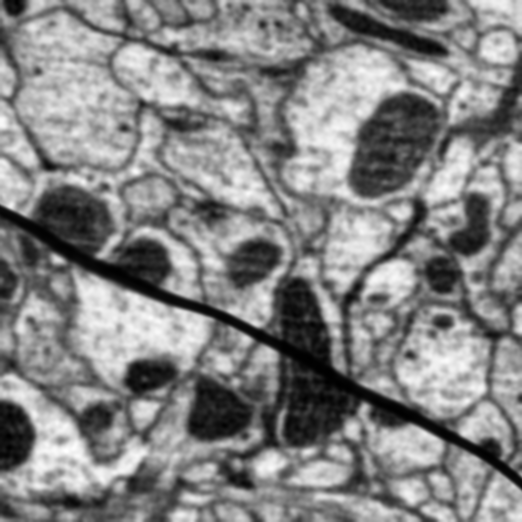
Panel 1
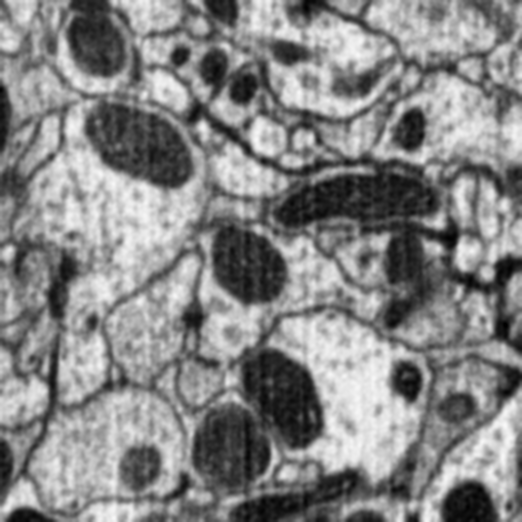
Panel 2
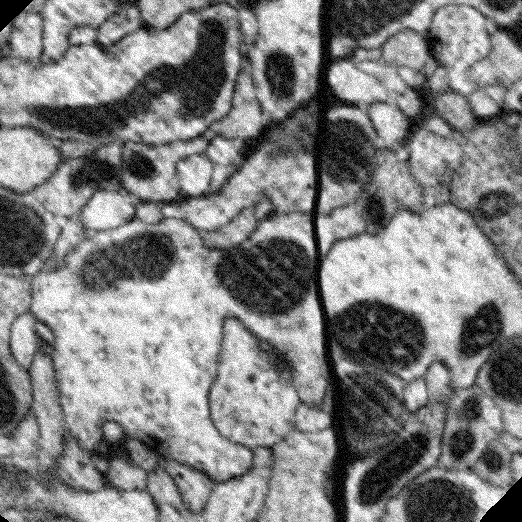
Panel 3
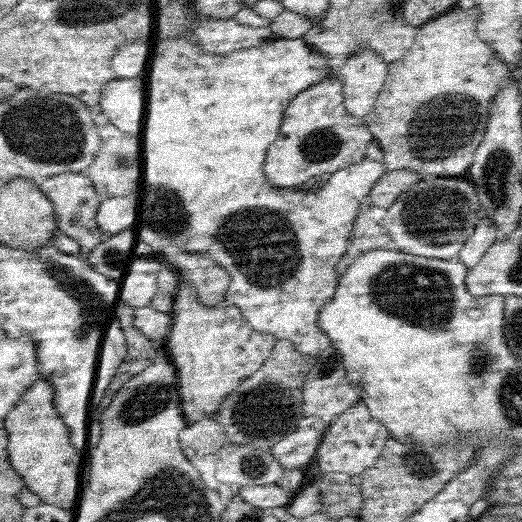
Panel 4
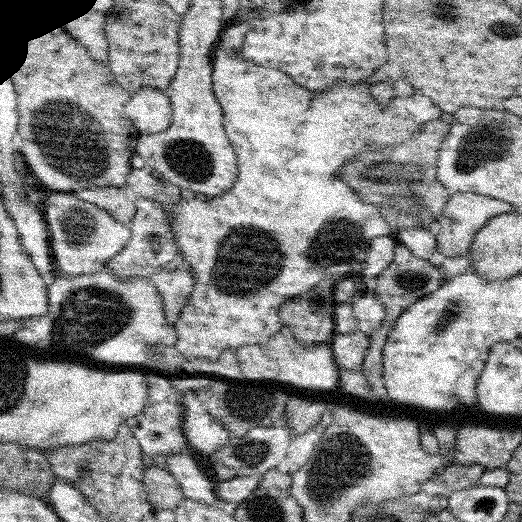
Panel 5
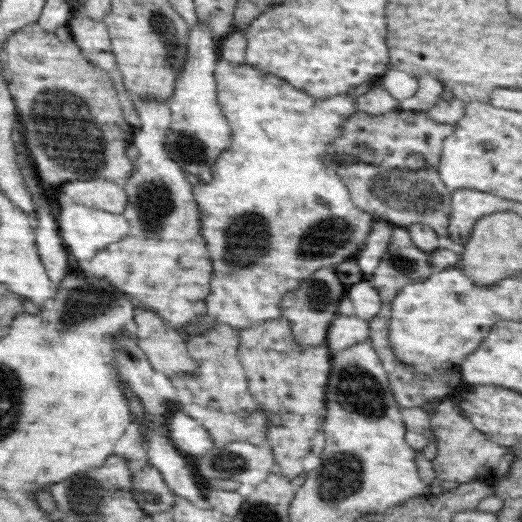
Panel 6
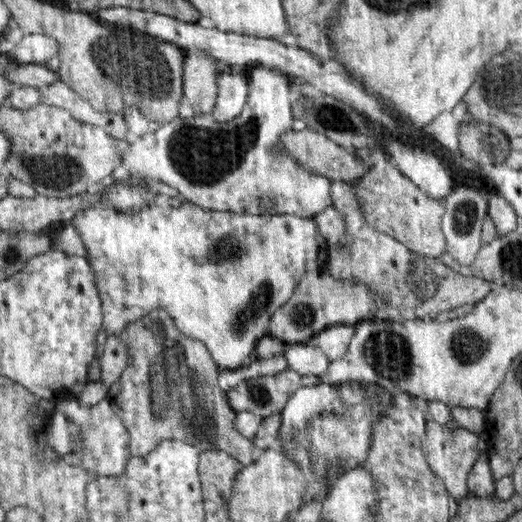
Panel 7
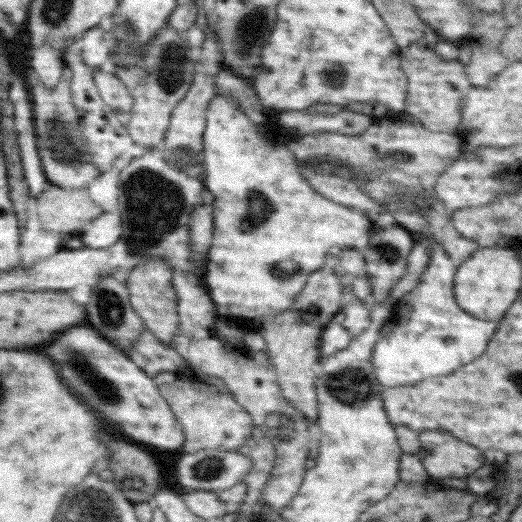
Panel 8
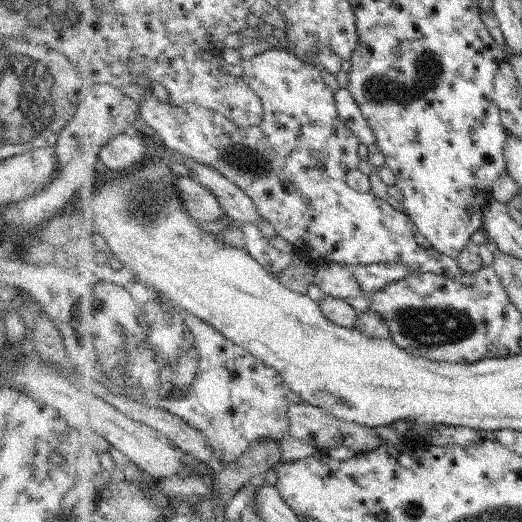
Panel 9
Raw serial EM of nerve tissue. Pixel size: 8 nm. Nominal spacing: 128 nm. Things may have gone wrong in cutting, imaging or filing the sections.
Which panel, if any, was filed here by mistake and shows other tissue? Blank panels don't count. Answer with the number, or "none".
9

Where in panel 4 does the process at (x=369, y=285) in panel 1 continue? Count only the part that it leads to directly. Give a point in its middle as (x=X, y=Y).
(x=135, y=290)

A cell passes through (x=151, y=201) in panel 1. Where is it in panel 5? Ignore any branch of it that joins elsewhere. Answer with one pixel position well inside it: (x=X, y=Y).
(x=118, y=202)

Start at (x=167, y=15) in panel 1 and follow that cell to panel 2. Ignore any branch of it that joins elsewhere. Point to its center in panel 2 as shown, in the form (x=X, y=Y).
(x=42, y=336)

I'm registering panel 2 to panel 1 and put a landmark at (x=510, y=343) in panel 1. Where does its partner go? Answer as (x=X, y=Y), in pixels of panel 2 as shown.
(x=311, y=1)

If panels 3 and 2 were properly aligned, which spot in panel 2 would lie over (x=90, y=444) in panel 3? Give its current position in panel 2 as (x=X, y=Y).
(x=6, y=255)

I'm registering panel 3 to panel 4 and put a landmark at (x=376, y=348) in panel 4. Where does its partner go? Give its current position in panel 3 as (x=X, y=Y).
(x=399, y=265)

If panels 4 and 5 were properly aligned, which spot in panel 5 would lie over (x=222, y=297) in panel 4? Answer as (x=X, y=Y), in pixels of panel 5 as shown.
(x=292, y=314)

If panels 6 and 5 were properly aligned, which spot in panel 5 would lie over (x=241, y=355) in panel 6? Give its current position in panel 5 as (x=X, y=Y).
(x=240, y=370)

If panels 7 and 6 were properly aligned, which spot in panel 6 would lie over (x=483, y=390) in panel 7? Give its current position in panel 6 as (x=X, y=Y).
(x=390, y=484)

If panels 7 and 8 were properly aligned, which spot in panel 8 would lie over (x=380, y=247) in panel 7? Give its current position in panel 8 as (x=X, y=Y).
(x=247, y=381)

